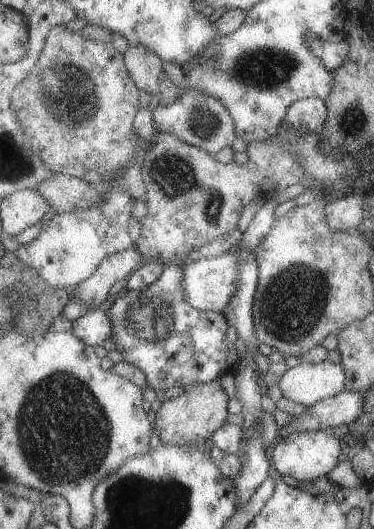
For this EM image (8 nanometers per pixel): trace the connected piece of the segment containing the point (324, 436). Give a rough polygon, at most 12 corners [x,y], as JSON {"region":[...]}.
{"region":[[331,430],[277,439],[273,466],[300,482],[328,477],[347,448]]}

